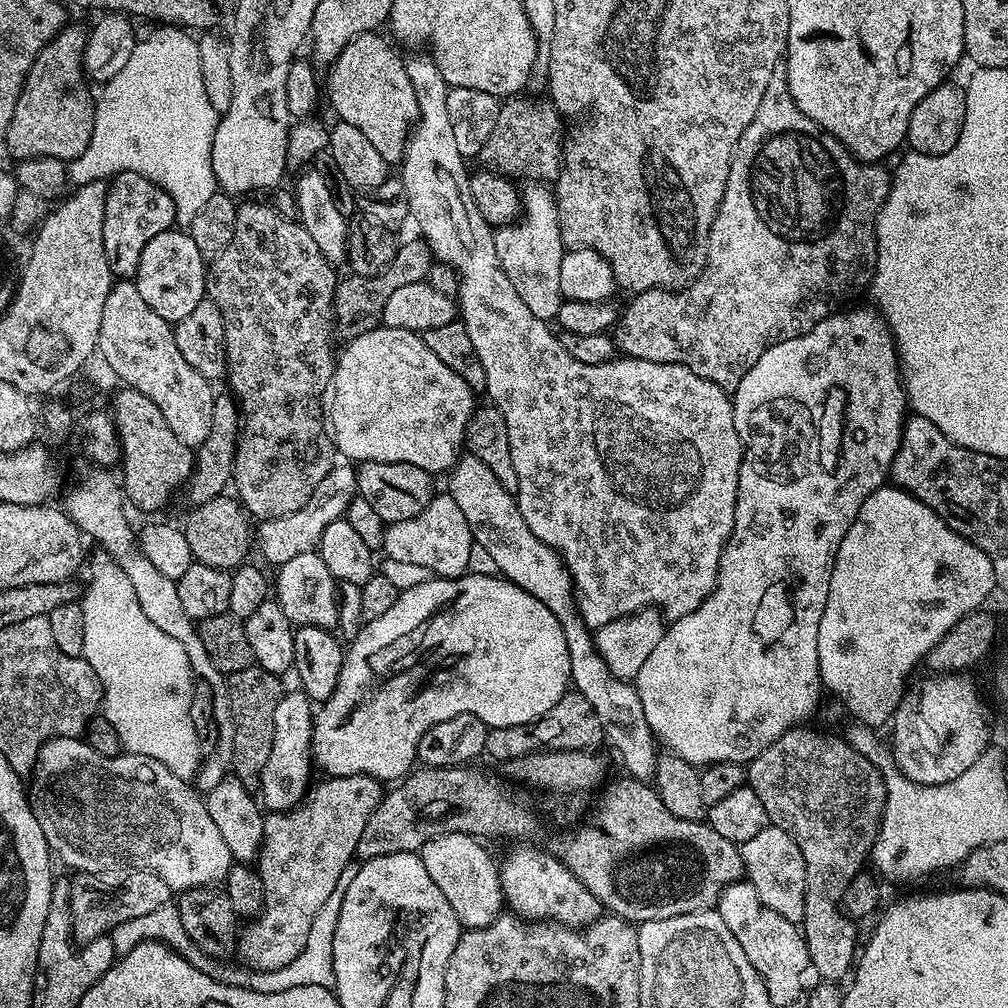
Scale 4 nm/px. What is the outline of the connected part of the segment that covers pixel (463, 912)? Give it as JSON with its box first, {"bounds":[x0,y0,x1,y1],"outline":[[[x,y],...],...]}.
{"bounds":[418,832,506,930],"outline":[[[451,832],[426,842],[426,846],[422,846],[418,853],[430,878],[434,878],[434,886],[446,894],[446,902],[450,902],[461,925],[468,930],[493,924],[502,915],[506,904],[504,892],[500,888],[497,861],[492,861],[491,854],[480,844],[483,843],[475,836]]]}

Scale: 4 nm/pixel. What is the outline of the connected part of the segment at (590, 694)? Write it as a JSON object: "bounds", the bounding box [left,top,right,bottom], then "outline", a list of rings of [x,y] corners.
{"bounds":[447,454,658,781],"outline":[[[471,454],[461,455],[452,471],[447,473],[447,495],[458,502],[462,514],[466,514],[466,522],[472,531],[472,539],[491,553],[497,567],[497,573],[506,580],[511,580],[522,590],[534,594],[558,618],[562,630],[566,634],[566,650],[570,654],[571,683],[575,691],[581,692],[594,706],[594,714],[598,714],[600,724],[604,728],[607,743],[612,743],[614,751],[620,755],[629,777],[634,780],[651,781],[656,774],[656,757],[658,741],[650,730],[650,722],[646,722],[646,710],[642,710],[642,702],[638,698],[635,687],[627,680],[619,680],[606,666],[606,662],[596,651],[596,641],[584,619],[580,617],[578,596],[574,591],[572,575],[564,565],[564,560],[550,546],[546,546],[526,526],[526,518],[522,518],[522,510],[516,504],[513,493],[507,492],[494,478],[490,466],[482,462],[482,458]]]}

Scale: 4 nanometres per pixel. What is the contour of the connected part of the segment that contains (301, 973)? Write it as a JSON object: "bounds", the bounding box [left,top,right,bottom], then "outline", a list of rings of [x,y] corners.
{"bounds":[232,859,361,993],"outline":[[[353,859],[346,864],[338,876],[337,885],[331,890],[330,895],[326,898],[326,902],[322,904],[322,909],[315,915],[314,923],[310,928],[310,937],[308,937],[306,946],[303,947],[302,954],[298,954],[293,962],[288,962],[286,966],[280,967],[278,970],[258,971],[256,969],[249,970],[245,967],[235,967],[232,973],[232,985],[236,988],[248,988],[258,993],[281,993],[282,990],[293,989],[294,986],[316,985],[323,988],[332,988],[336,983],[334,976],[333,960],[333,942],[334,934],[338,926],[338,918],[342,910],[342,903],[346,898],[347,888],[354,882],[361,863],[357,859]]]}

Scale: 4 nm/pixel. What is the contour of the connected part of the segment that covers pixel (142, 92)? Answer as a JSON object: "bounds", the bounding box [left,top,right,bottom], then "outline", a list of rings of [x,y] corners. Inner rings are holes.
{"bounds":[68,26,218,226],"outline":[[[156,26],[153,29],[145,40],[144,37],[137,39],[130,62],[126,62],[126,66],[122,66],[122,70],[118,70],[118,74],[110,82],[111,87],[116,87],[116,101],[113,102],[112,109],[105,116],[104,113],[103,115],[97,114],[94,118],[94,134],[90,134],[90,146],[86,146],[86,150],[82,150],[80,157],[68,164],[68,178],[73,185],[79,186],[88,184],[92,180],[104,180],[106,176],[104,172],[108,172],[107,174],[118,172],[142,174],[142,178],[154,182],[172,199],[176,207],[176,224],[188,226],[191,225],[194,214],[198,214],[202,210],[202,206],[206,206],[206,202],[210,202],[210,198],[217,195],[218,192],[216,175],[212,169],[212,143],[214,142],[214,130],[218,123],[218,113],[214,110],[214,106],[210,106],[210,98],[206,98],[206,89],[202,86],[202,66],[198,66],[197,37],[191,31],[179,26]]]}

